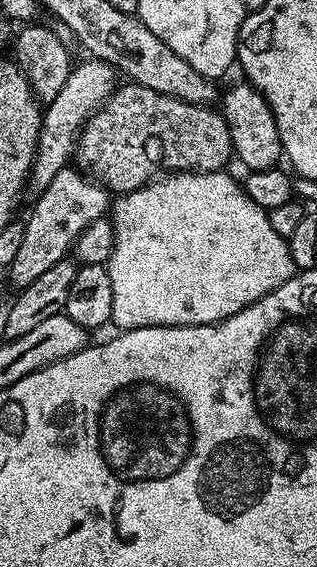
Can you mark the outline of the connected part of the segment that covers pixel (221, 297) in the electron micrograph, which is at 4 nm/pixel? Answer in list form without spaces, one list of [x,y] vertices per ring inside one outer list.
[[[222,170],[220,172],[195,172],[192,174],[165,174],[160,178],[144,184],[139,190],[134,192],[126,192],[118,195],[111,204],[111,219],[113,222],[113,233],[115,234],[115,246],[113,253],[107,265],[109,273],[111,274],[111,294],[113,295],[113,319],[114,325],[121,330],[128,330],[130,328],[150,328],[151,326],[199,326],[200,324],[218,324],[220,320],[231,318],[235,314],[239,314],[239,310],[243,310],[247,306],[251,306],[259,298],[263,298],[271,290],[275,290],[279,286],[283,286],[283,282],[287,282],[295,274],[293,266],[293,259],[289,253],[289,242],[286,237],[279,235],[271,226],[269,221],[269,213],[264,208],[260,208],[255,202],[251,200],[248,194],[245,193],[244,187],[233,176],[228,176],[228,171]]]

